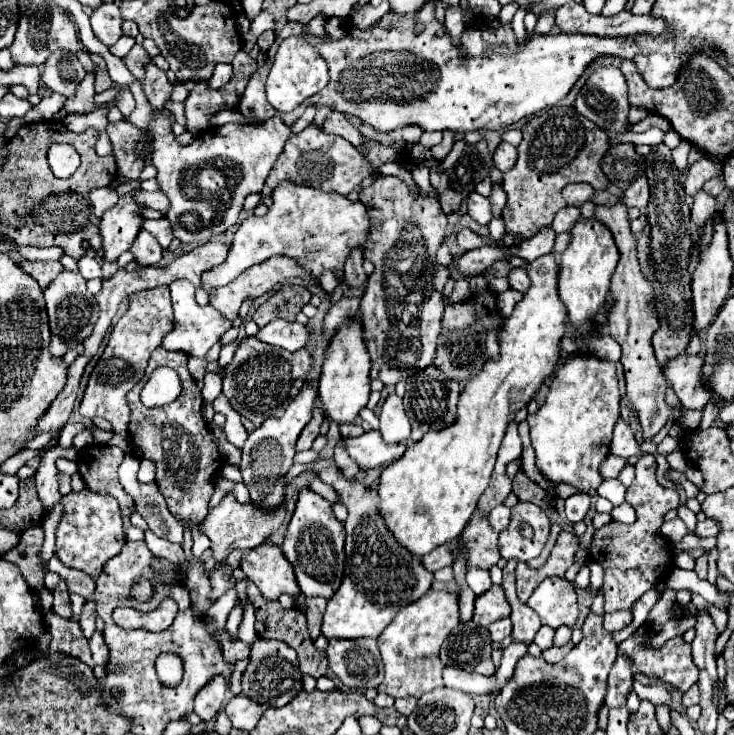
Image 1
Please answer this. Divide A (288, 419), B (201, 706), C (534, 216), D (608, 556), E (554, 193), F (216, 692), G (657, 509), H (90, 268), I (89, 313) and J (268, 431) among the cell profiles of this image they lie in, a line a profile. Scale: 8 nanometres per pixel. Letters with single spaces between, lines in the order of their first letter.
A J
B F
C E
D G
H
I

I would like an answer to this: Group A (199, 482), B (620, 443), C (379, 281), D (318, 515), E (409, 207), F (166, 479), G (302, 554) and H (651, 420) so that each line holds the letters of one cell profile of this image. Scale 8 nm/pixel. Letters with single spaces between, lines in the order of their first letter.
A F
B
C E
D G
H

